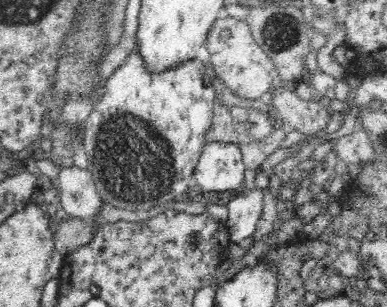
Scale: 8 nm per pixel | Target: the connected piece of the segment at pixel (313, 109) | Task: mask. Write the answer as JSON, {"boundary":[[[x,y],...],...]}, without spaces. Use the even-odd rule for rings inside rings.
{"boundary":[[[294,88],[291,90],[289,103],[283,97],[279,97],[279,93],[277,93],[277,99],[273,95],[273,106],[291,107],[291,123],[283,123],[289,131],[298,130],[307,135],[314,134],[324,129],[329,120],[327,110],[318,101],[301,99],[296,95]]]}

